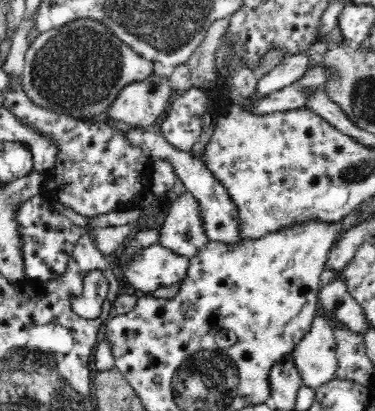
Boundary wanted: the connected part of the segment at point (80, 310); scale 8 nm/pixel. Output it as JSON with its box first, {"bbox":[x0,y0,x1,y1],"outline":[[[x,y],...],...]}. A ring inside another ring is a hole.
{"bbox":[71,271,109,318],"outline":[[[101,271],[89,272],[85,278],[82,297],[73,298],[71,308],[73,312],[83,318],[97,318],[103,307],[103,300],[107,298],[109,292],[109,282]]]}

